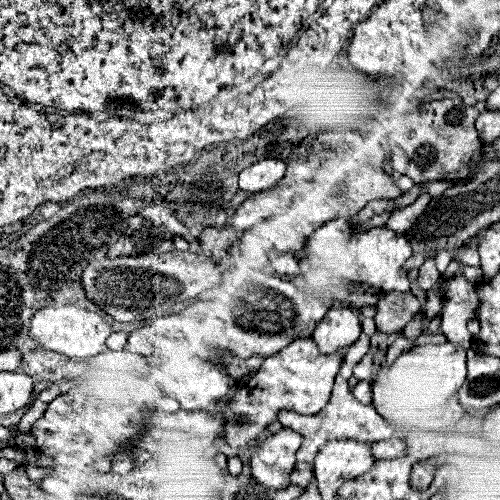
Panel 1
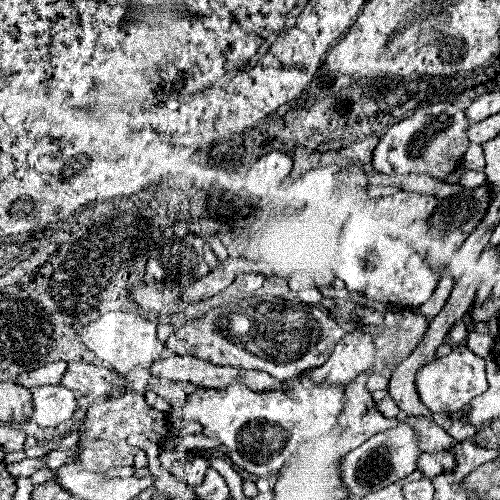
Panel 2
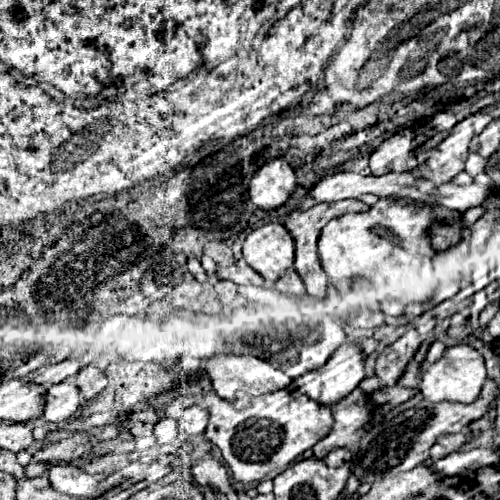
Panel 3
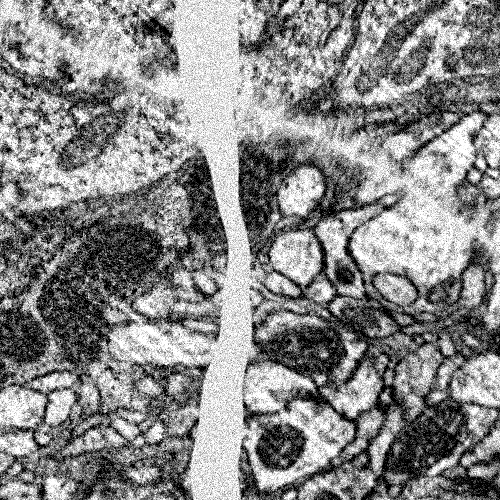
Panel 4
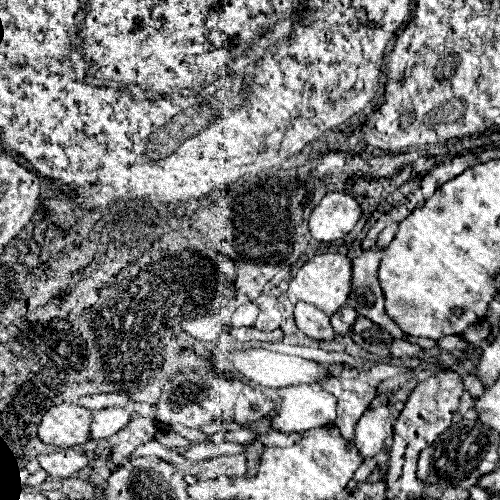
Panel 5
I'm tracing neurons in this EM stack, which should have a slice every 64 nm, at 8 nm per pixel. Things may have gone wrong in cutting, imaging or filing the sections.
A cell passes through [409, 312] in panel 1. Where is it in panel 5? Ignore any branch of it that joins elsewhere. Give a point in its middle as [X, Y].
[431, 407]

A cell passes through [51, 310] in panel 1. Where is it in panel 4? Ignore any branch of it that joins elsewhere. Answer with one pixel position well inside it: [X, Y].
[167, 345]

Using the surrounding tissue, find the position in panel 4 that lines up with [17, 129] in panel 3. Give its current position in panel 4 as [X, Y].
[17, 133]

